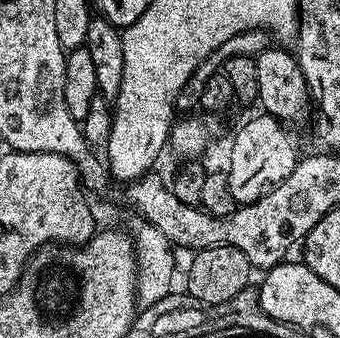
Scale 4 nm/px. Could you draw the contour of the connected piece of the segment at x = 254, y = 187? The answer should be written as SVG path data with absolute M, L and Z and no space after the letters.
M259 112L235 134L231 142L231 159L227 162L225 173L229 192L233 192L236 204L246 204L261 200L274 186L280 186L299 163L301 151L295 147L286 125L266 112Z

